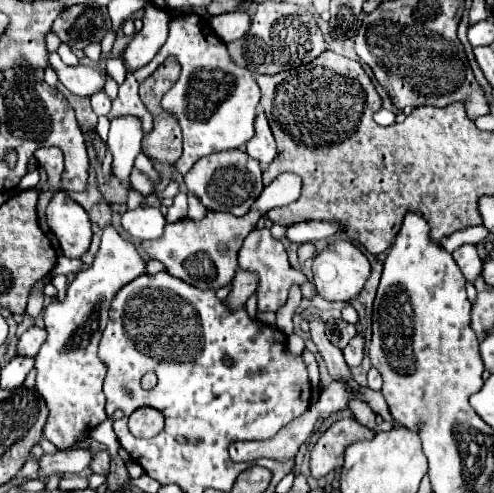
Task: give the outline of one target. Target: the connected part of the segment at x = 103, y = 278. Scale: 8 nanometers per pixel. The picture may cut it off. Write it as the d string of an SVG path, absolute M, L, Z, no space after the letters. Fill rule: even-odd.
M106 225L94 263L76 273L66 289L66 301L54 301L44 309L48 339L36 355L36 389L48 405L44 439L52 441L58 449L74 447L76 439L84 439L88 431L106 419L102 393L106 365L98 359L96 349L108 321L112 295L128 281L142 275L144 265L146 261L140 257L138 249L122 239L114 227Z

